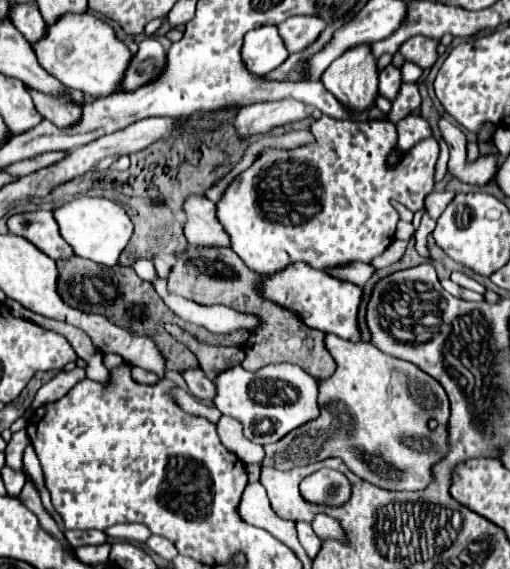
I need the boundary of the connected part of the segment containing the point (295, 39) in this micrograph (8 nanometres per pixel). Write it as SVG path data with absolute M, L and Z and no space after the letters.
M293 16L279 26L279 34L287 46L287 50L293 52L303 52L321 36L321 32L327 28L327 24L317 18L317 16Z

